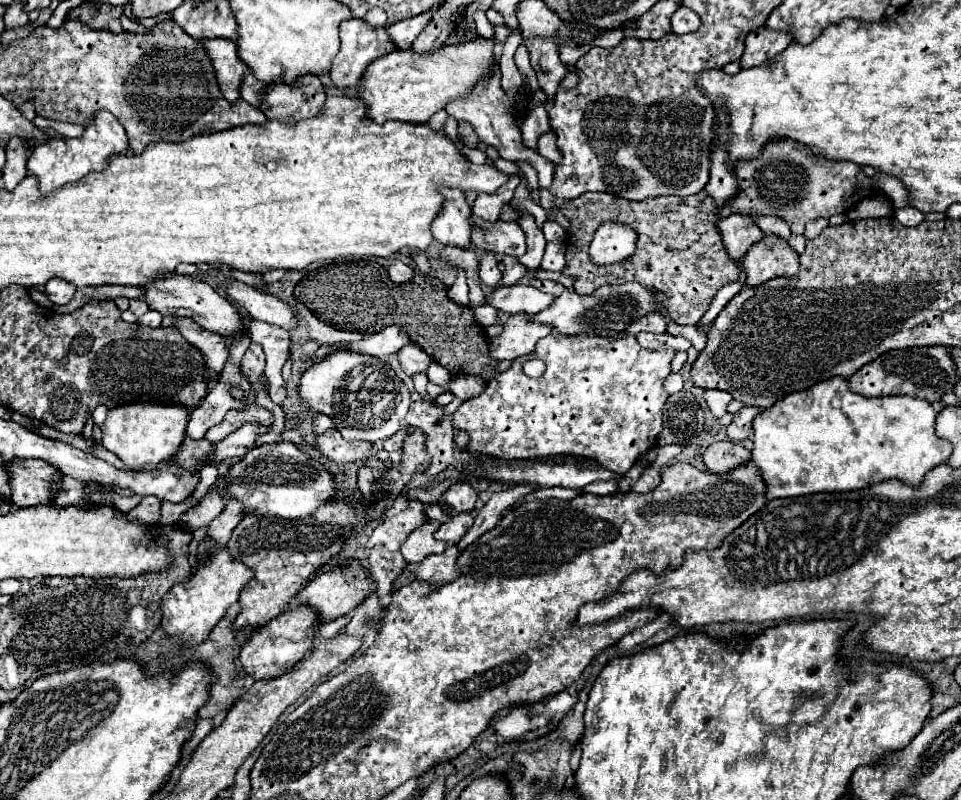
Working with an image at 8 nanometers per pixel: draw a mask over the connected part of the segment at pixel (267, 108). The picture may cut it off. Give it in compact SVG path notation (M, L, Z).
M307 74L301 82L275 84L267 90L267 98L261 104L261 110L267 118L277 118L283 122L299 122L313 118L325 102L325 92L317 76Z

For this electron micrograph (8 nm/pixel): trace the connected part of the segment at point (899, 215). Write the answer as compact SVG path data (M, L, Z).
M905 206L905 208L899 208L895 210L895 218L903 224L903 226L917 226L925 220L925 214L921 214L917 208L913 206Z

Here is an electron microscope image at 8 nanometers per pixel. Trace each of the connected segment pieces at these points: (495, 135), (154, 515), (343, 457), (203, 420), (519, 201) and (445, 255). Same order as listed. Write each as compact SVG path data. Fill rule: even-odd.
M493 74L493 78L489 78L489 82L485 82L485 86L477 86L477 90L473 90L473 94L469 94L469 98L457 98L457 102L449 102L449 106L445 106L445 112L449 116L453 116L455 120L471 122L475 126L477 136L485 144L495 146L501 158L513 160L513 162L517 162L517 158L525 158L527 162L531 162L533 168L539 172L539 186L541 188L549 188L551 186L553 174L555 174L555 164L551 164L547 158L539 156L537 152L529 150L527 146L523 146L521 130L513 122L515 116L513 116L511 100L507 98L507 94L501 88L501 74Z
M145 496L137 508L125 514L125 520L141 520L145 526L158 524L160 520L161 500L157 496Z
M327 430L323 434L317 436L317 450L337 462L337 464L345 464L345 462L359 462L365 460L371 454L371 446L369 442L347 442L343 440L343 436L337 430Z
M241 334L241 338L237 336L237 340L231 342L231 360L227 362L221 380L217 384L213 384L213 388L209 390L209 394L201 400L201 406L197 406L191 416L189 416L189 424L187 424L187 436L193 440L201 440L205 436L205 432L219 424L223 420L223 416L227 414L227 410L231 408L245 408L247 406L247 394L249 394L249 382L241 376L239 372L239 364L241 358L245 354L245 350L249 348L251 338L249 334ZM231 386L241 386L245 390L245 398L243 404L237 402L229 390Z
M522 172L519 173L519 176L522 181L516 188L513 200L510 201L510 205L516 206L520 210L526 209L534 216L537 227L542 229L547 214L545 210L531 198L530 191L527 189L526 179L524 179Z
M445 246L441 252L443 262L451 264L451 266L461 266L467 272L467 280L469 286L473 288L473 306L481 306L483 302L483 292L481 292L481 284L479 284L479 258L473 250L457 250L457 246Z

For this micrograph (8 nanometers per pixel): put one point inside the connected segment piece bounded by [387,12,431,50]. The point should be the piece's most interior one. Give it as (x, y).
(404, 32)

